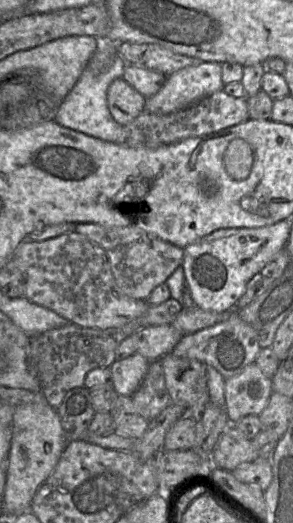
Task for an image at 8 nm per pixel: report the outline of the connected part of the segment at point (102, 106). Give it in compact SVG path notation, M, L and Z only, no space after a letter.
M116 56L110 67L103 73L93 72L87 66L83 69L76 84L58 106L54 121L60 126L72 129L88 136L107 142L116 142L121 136L122 126L119 125L108 109L107 91L110 84L122 78L127 63Z

